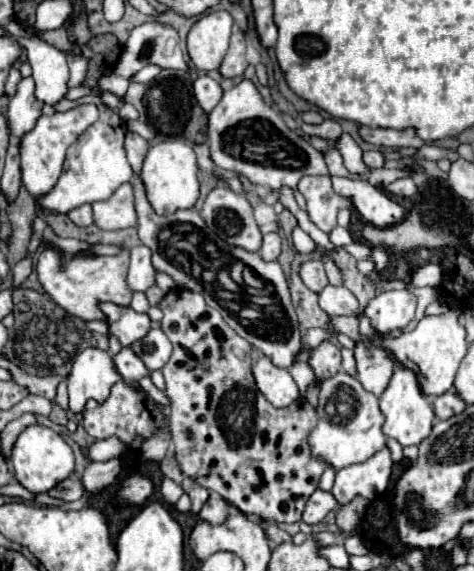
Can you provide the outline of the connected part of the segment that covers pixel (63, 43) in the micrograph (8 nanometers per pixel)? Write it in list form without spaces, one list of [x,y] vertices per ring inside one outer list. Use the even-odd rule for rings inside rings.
[[[63,26],[63,28],[57,28],[57,30],[47,30],[47,32],[43,32],[39,38],[45,40],[47,44],[51,44],[51,46],[57,46],[61,52],[77,50],[77,46],[69,40],[67,30],[69,30],[69,26]]]

